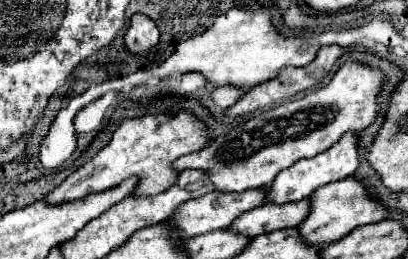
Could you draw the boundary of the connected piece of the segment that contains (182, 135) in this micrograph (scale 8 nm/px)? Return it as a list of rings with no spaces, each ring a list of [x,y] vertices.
[[[161,113],[161,115],[125,119],[113,133],[113,139],[93,159],[89,159],[75,173],[71,173],[59,187],[47,193],[43,201],[47,205],[63,205],[79,201],[91,193],[113,189],[129,177],[139,179],[131,197],[151,197],[155,193],[161,193],[163,189],[167,189],[167,185],[171,185],[171,181],[175,181],[177,173],[171,173],[171,163],[181,155],[203,149],[207,141],[209,141],[207,131],[193,115],[187,113],[175,113],[175,115]]]

